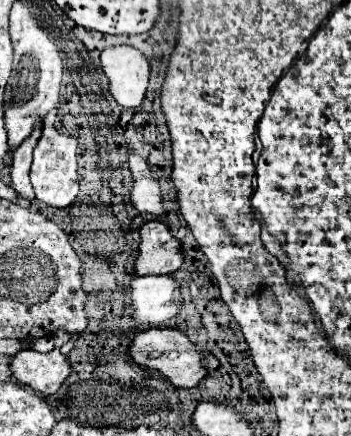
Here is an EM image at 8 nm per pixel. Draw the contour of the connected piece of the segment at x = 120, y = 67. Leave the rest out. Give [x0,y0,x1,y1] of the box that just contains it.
[100,46,150,110]

